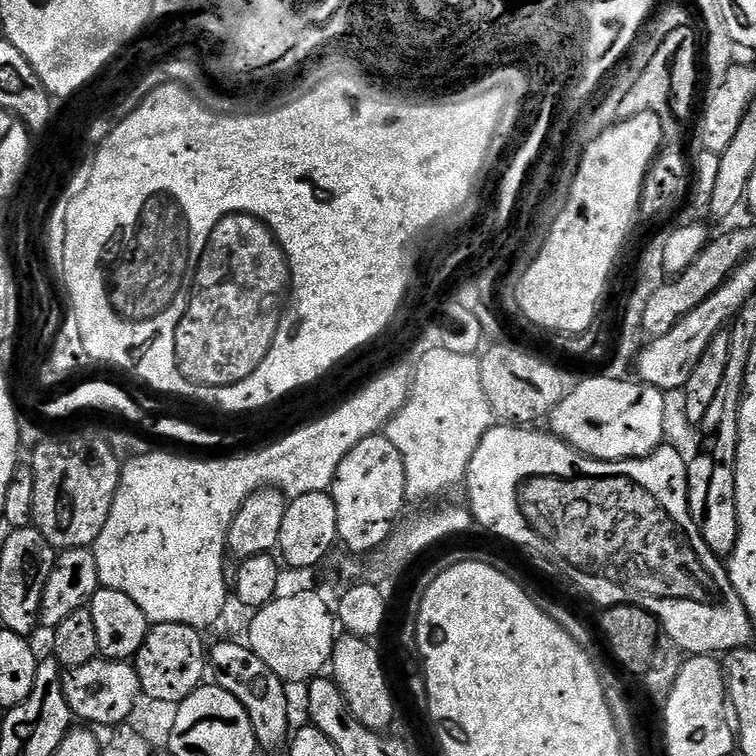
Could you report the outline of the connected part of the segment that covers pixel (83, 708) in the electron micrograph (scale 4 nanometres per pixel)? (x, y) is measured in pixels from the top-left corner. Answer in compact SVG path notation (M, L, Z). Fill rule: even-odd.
M103 658L86 662L86 666L63 669L62 690L77 721L88 726L101 724L113 729L127 721L128 715L134 708L134 702L142 695L138 674L129 661Z

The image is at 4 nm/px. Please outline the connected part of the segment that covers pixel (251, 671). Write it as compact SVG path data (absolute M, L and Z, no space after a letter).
M224 640L207 649L210 672L214 682L222 690L234 694L238 702L242 702L242 710L250 714L250 726L254 726L257 745L268 752L283 749L289 743L288 732L288 692L286 684L274 674L262 659L258 658L247 643L235 644L232 640Z

